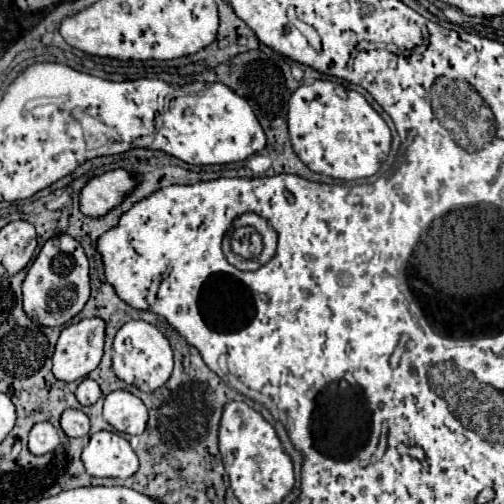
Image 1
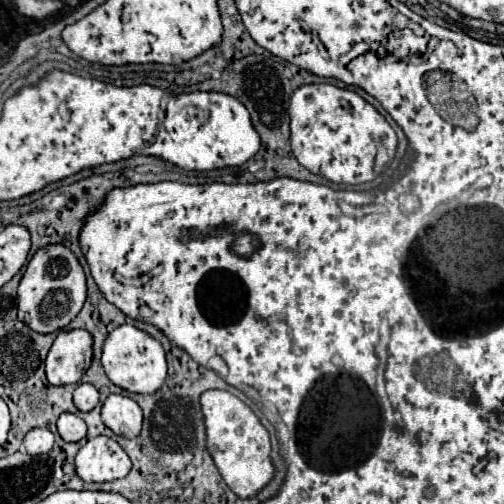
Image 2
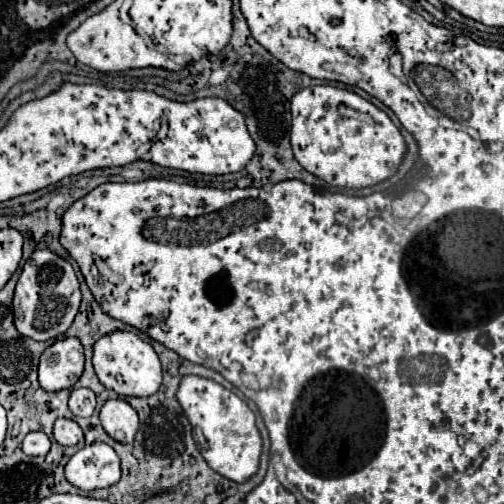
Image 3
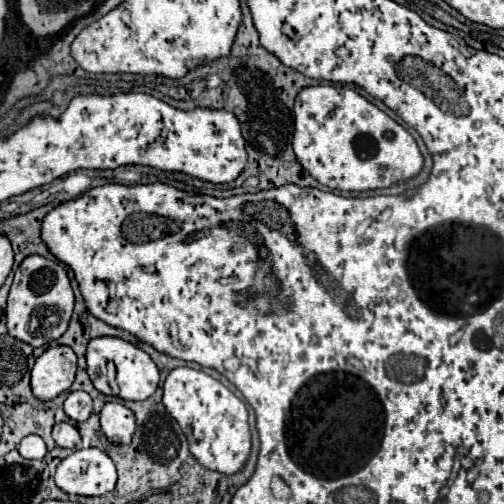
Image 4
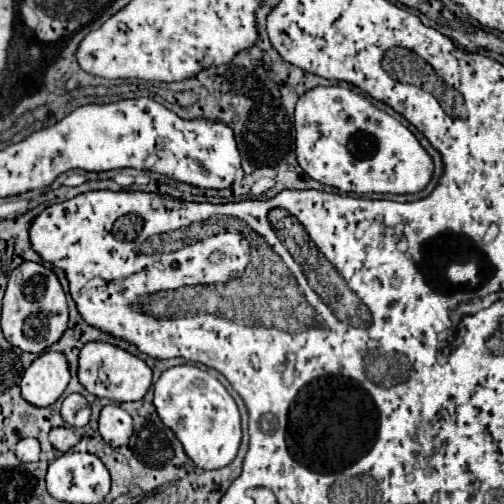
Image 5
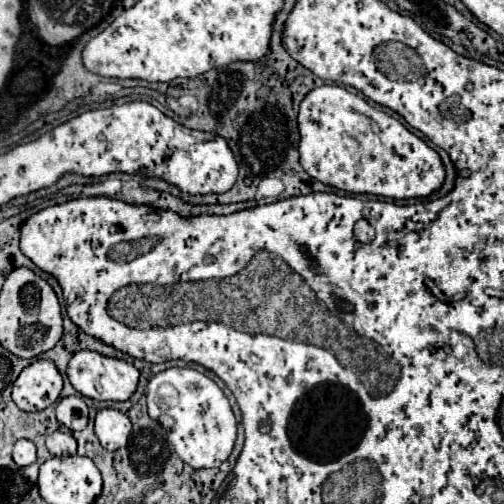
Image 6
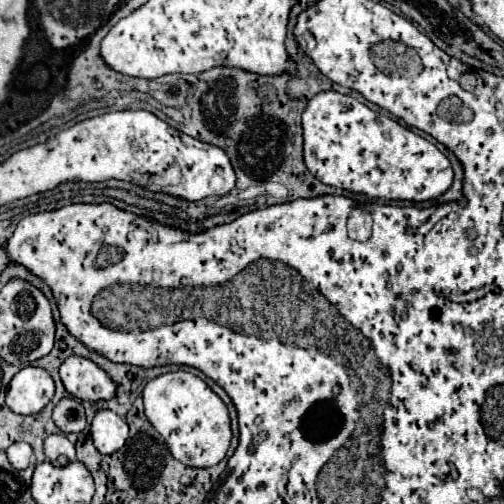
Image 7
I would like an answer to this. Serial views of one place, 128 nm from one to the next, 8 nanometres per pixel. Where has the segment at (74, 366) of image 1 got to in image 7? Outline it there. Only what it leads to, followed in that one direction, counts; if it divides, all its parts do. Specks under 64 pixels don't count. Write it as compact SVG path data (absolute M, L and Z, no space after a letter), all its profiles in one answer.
M40 366L22 368L8 384L6 404L16 414L38 414L54 396L54 380Z

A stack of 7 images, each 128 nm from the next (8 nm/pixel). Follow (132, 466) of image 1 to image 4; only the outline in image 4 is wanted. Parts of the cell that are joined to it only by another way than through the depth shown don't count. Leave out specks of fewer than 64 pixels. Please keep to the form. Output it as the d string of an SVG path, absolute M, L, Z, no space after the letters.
M82 448L60 462L56 484L78 496L104 496L116 486L116 466L100 448Z

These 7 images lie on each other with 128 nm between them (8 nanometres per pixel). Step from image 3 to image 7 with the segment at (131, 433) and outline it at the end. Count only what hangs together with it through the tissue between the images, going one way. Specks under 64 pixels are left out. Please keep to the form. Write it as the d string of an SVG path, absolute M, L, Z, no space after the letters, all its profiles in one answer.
M112 410L96 412L92 420L92 440L102 454L114 454L126 444L128 424Z

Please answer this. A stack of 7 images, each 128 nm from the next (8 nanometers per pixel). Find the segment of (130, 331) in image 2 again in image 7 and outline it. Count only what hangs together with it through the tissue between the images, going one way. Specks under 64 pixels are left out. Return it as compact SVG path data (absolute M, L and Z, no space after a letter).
M70 356L64 360L60 366L60 378L66 390L80 400L98 402L116 398L118 382L112 380L112 376L104 372L96 362L84 360L82 356Z

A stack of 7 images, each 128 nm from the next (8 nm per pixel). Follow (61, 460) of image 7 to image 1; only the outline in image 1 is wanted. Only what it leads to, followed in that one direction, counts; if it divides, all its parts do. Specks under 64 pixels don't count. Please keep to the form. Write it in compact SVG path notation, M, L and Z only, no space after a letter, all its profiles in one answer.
M68 408L64 414L62 414L62 430L66 432L66 436L70 438L78 438L78 436L86 436L90 432L90 420L88 416L82 412L82 410L72 410Z

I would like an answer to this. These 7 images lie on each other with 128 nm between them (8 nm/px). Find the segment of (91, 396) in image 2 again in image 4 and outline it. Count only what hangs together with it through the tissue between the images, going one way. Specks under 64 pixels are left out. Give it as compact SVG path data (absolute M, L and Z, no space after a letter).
M70 392L64 402L64 412L76 420L84 422L92 414L92 398L88 392Z

